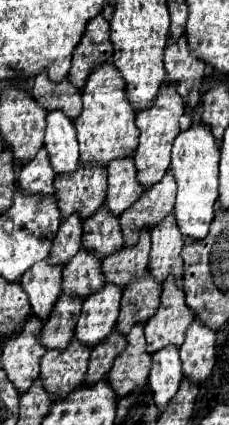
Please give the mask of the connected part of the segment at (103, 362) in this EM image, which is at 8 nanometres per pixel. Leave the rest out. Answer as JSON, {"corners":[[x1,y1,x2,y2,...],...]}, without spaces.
{"corners":[[114,329,112,335,104,343,100,343,92,349,88,373,86,373,88,387,92,387,98,381,104,381,108,377,108,371,112,369,114,359,124,351,124,347,126,347,126,339,122,335,118,335,118,331]]}

